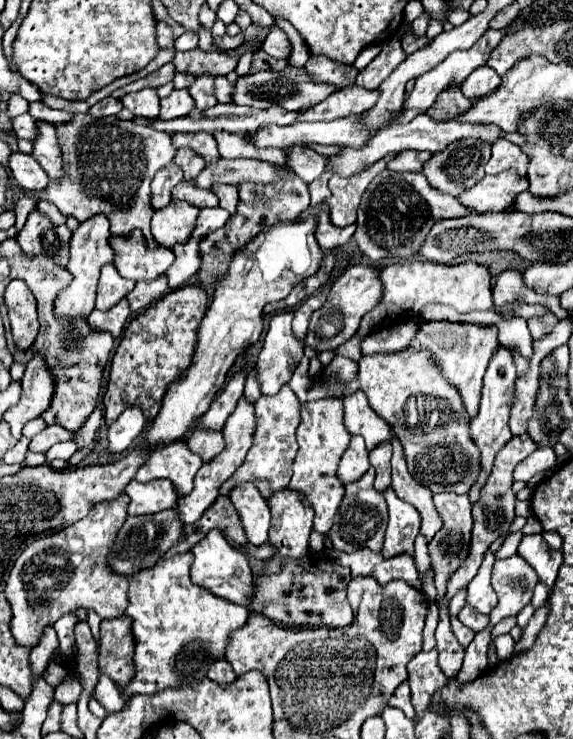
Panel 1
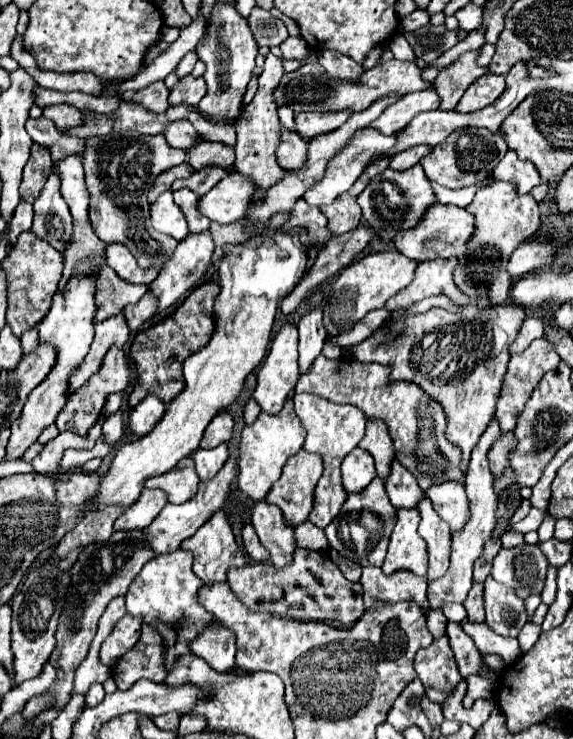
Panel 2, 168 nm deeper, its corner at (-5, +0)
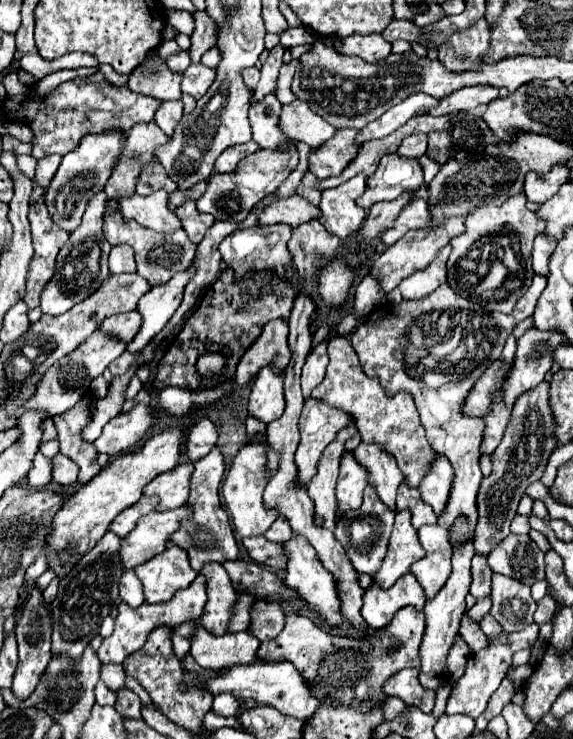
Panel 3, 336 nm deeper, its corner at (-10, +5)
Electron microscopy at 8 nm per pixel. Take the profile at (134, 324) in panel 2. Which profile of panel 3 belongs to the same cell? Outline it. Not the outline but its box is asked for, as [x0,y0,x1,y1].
[100,310,140,342]

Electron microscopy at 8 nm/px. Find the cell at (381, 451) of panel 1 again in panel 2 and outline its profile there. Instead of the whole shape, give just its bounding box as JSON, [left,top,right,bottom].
[385,461,425,509]

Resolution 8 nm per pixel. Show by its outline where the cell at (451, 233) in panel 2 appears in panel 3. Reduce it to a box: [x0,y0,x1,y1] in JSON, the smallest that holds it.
[382,198,432,246]

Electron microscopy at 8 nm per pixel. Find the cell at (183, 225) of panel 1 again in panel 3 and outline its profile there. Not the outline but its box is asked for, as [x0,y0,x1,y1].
[120,190,180,234]

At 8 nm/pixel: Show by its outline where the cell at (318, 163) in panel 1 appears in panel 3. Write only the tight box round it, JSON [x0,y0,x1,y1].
[250,94,296,148]

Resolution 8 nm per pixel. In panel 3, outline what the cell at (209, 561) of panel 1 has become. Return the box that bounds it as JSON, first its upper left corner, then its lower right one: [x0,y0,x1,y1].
[170,446,238,574]

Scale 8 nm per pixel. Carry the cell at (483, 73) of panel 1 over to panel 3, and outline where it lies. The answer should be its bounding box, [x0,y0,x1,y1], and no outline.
[430,86,500,116]

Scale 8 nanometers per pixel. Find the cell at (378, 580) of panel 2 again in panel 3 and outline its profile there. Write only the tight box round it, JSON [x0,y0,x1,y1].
[362,574,426,628]

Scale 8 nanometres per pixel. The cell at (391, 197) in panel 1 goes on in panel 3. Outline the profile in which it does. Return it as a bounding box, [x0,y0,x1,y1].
[358,154,424,210]

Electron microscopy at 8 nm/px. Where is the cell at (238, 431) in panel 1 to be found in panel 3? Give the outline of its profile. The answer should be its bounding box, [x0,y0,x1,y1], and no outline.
[120,506,192,570]

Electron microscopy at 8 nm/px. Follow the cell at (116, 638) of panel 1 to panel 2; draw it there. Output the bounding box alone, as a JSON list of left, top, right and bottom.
[111,625,167,691]

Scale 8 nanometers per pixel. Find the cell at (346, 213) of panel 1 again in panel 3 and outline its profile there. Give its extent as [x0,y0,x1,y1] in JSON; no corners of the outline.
[320,174,366,240]

